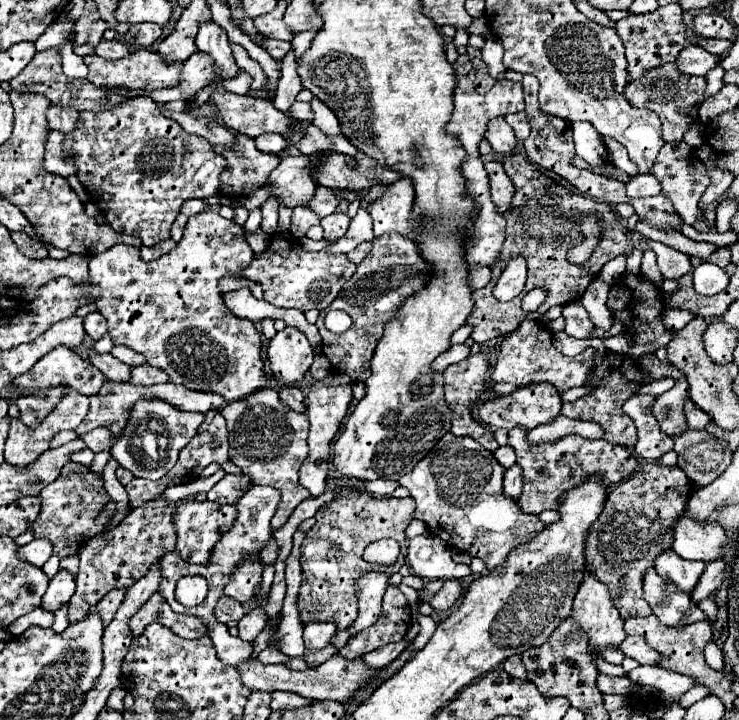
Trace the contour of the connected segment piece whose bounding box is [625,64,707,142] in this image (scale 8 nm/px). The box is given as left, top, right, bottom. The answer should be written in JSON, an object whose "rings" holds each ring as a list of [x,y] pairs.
{"rings":[[[665,64],[661,68],[653,68],[641,80],[629,82],[625,88],[625,98],[629,100],[629,104],[647,108],[661,118],[665,142],[681,142],[683,134],[699,118],[699,106],[705,100],[705,86],[705,80],[687,80],[687,76],[681,74],[675,64]]]}

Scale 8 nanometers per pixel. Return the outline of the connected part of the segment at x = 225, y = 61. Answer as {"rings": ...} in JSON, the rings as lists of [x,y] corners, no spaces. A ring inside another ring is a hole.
{"rings":[[[215,22],[201,24],[195,44],[197,44],[199,52],[205,52],[211,56],[211,60],[217,68],[215,72],[219,74],[219,78],[227,80],[227,78],[235,78],[239,74],[239,68],[235,64],[231,48],[229,48],[227,34]]]}

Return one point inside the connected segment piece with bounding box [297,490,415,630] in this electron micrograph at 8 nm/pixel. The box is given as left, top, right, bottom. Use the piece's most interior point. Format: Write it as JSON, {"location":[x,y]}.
{"location":[332,553]}

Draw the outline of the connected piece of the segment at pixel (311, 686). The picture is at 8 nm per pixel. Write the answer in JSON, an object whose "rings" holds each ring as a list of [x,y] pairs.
{"rings":[[[333,656],[327,662],[323,662],[319,668],[307,668],[303,672],[295,672],[289,670],[283,664],[269,664],[263,666],[261,662],[243,662],[237,666],[243,682],[247,688],[251,690],[261,690],[261,692],[275,692],[275,690],[285,690],[285,692],[295,692],[303,698],[311,698],[311,700],[335,700],[341,704],[349,704],[353,702],[357,690],[361,688],[361,684],[365,684],[365,680],[369,680],[369,676],[373,676],[373,668],[369,668],[363,660],[345,660],[343,656]]]}

